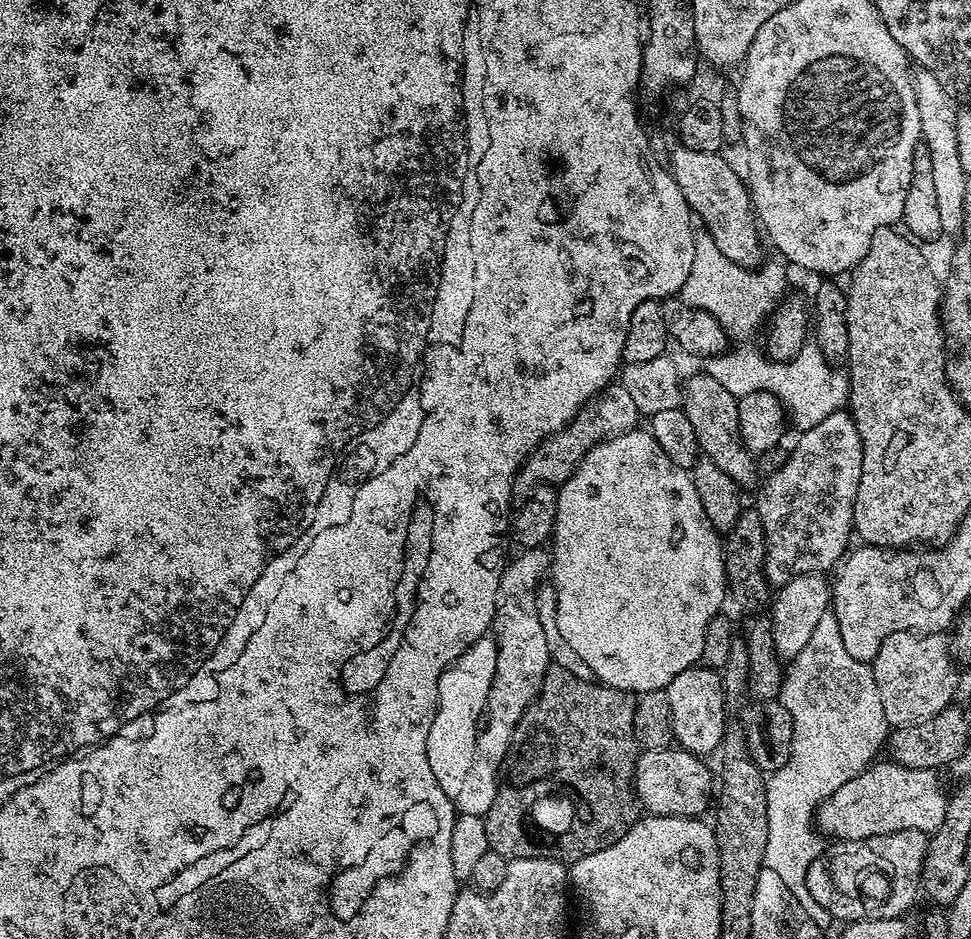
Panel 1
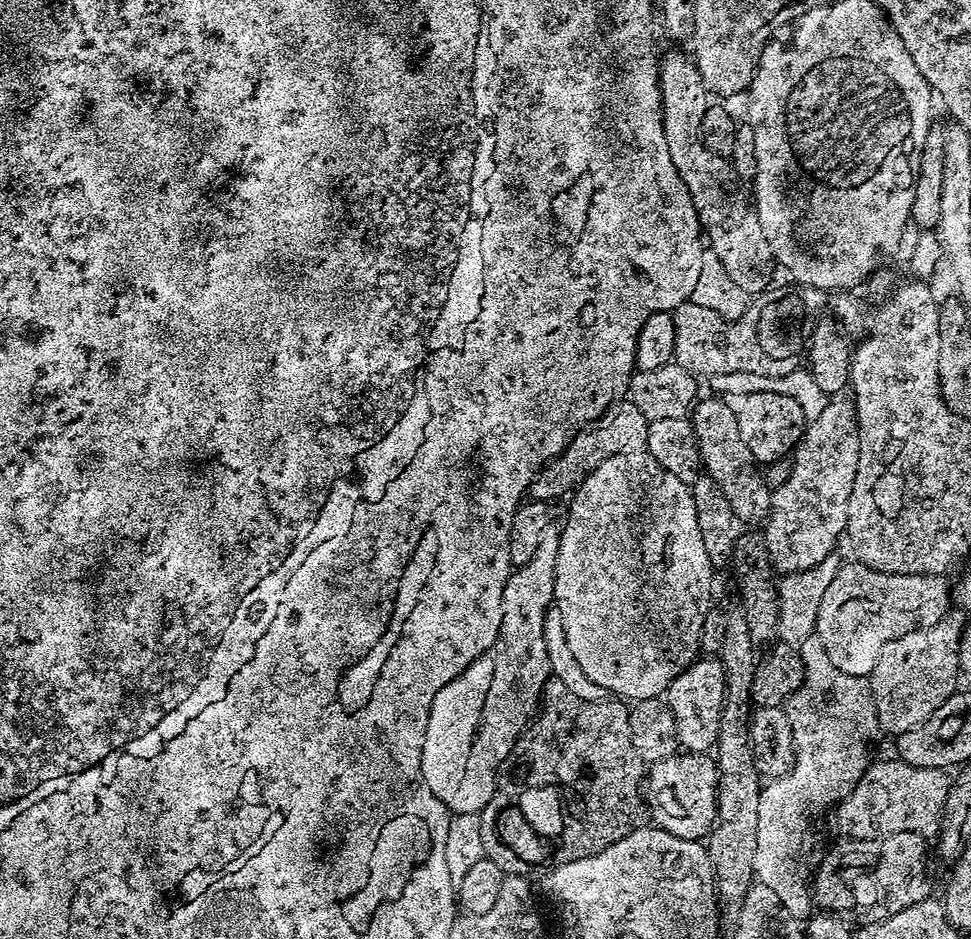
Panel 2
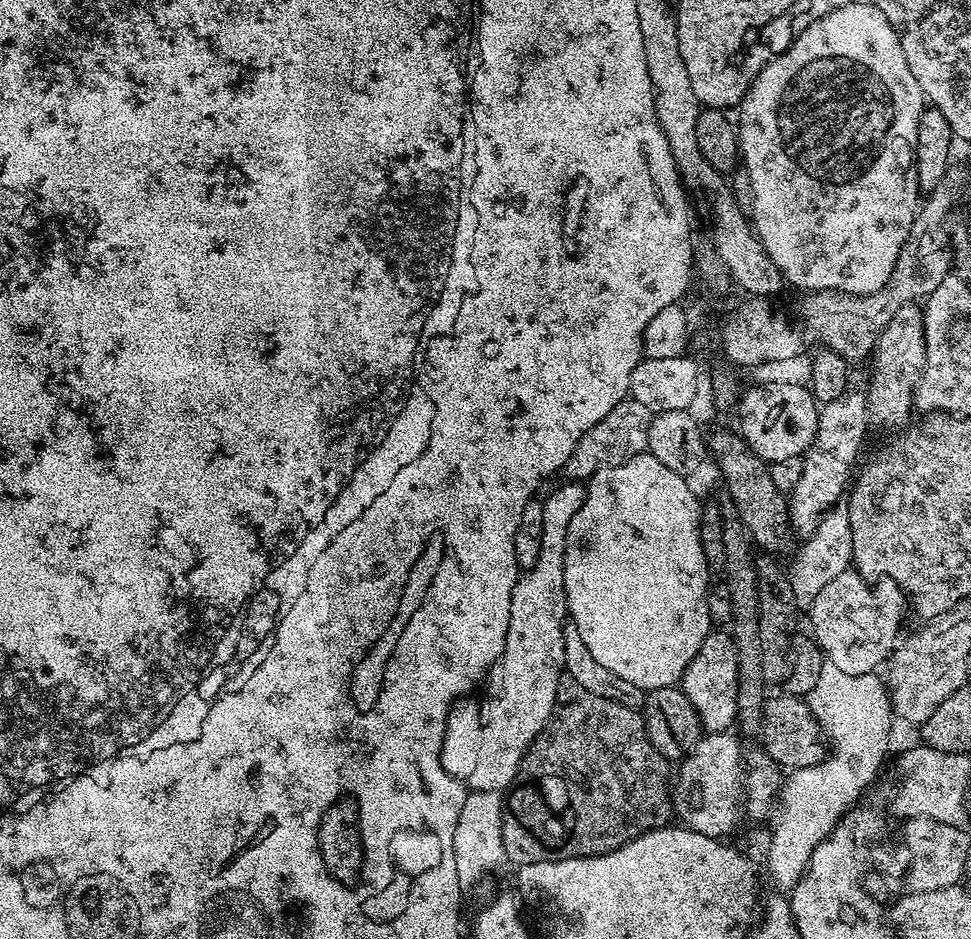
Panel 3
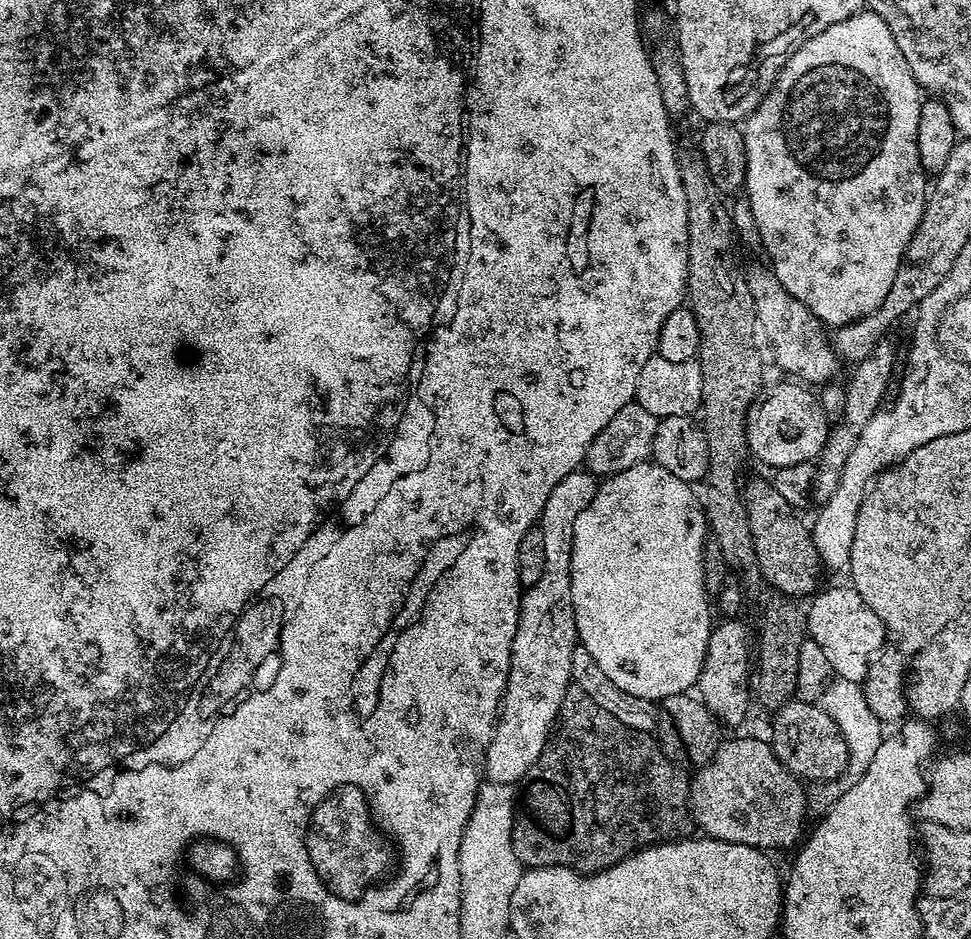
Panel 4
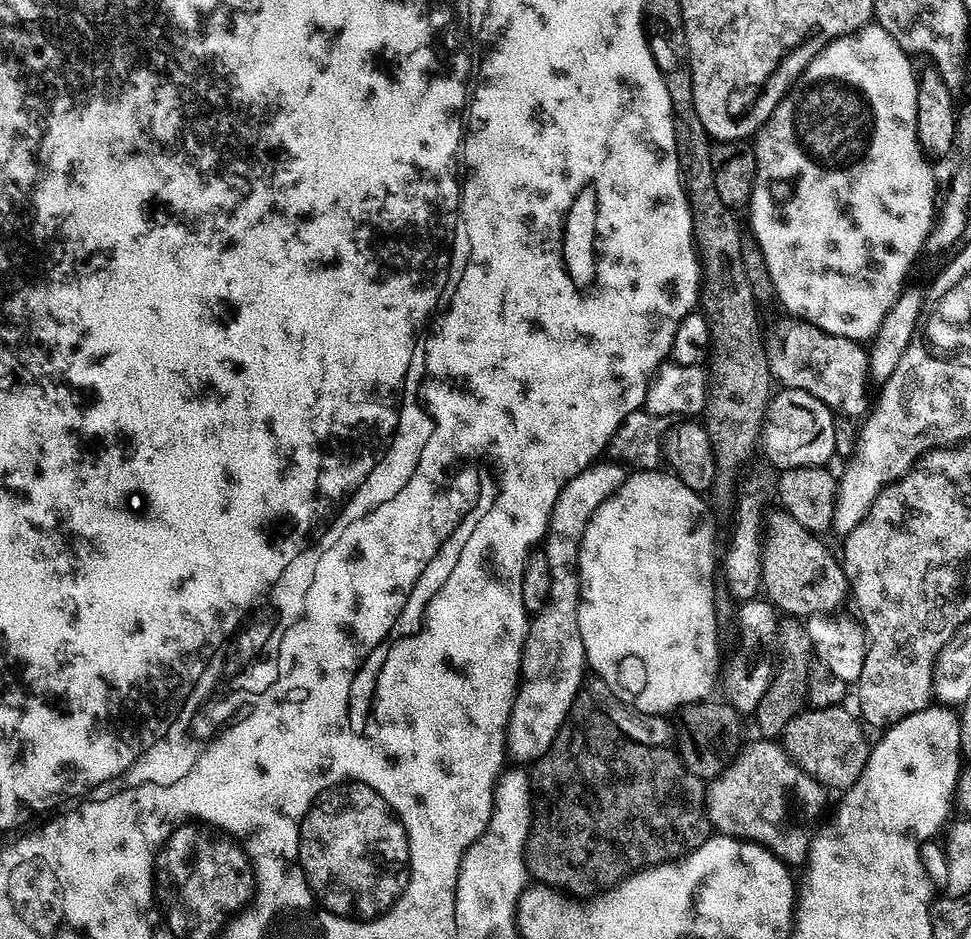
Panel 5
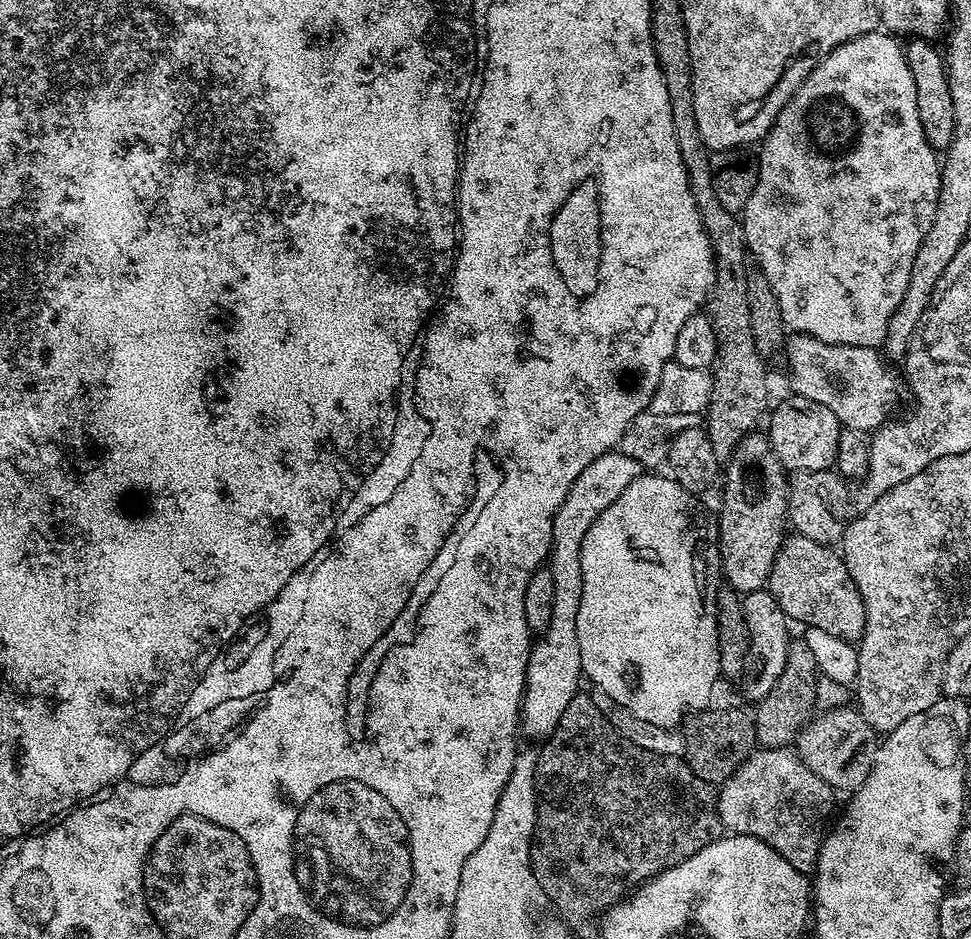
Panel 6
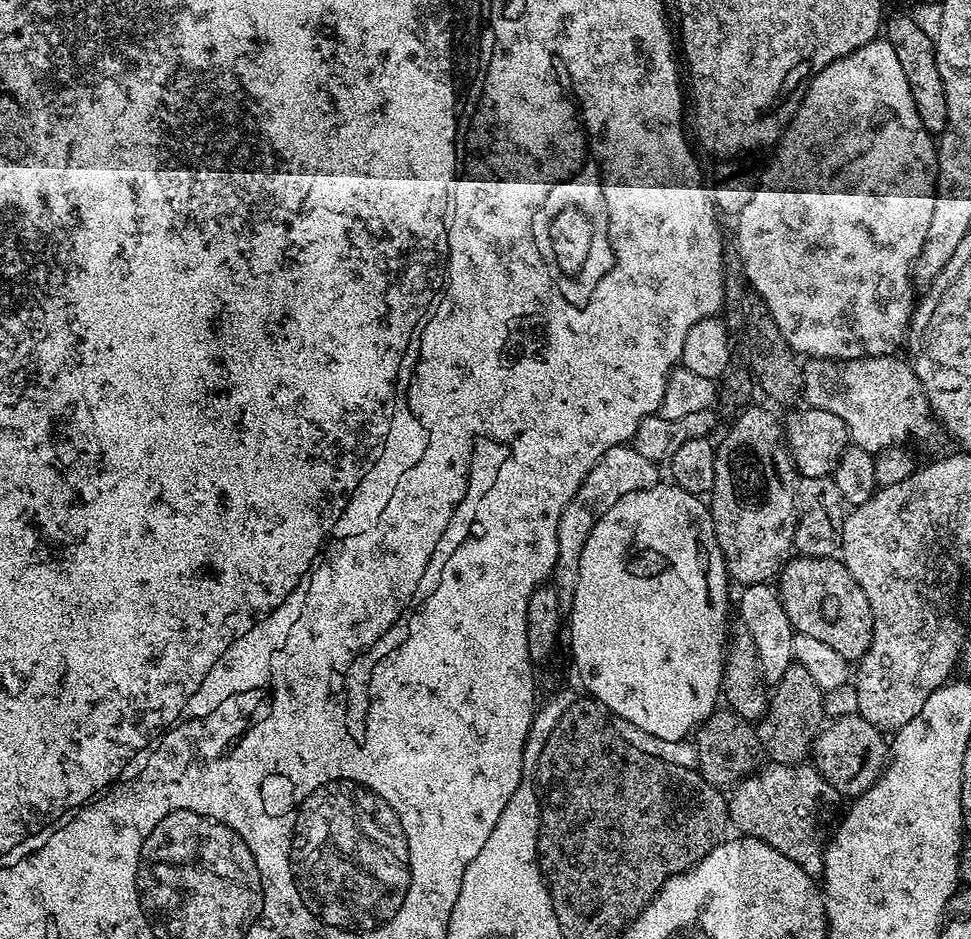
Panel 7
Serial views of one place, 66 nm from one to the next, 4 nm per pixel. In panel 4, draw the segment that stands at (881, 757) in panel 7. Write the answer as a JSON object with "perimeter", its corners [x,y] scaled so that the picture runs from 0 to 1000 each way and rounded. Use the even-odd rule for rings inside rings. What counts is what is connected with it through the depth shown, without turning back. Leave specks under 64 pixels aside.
{"perimeter":[[[815,744],[811,750],[798,755],[795,767],[793,791],[797,803],[809,816],[817,826],[825,832],[861,831],[873,820],[873,796],[863,769],[851,760],[843,749],[831,750],[822,744]]]}

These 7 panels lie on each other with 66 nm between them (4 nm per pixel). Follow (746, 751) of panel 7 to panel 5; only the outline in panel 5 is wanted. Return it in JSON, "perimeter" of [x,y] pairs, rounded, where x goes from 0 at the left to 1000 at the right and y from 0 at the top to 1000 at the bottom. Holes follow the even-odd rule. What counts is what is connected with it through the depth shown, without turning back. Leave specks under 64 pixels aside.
{"perimeter":[[[730,743],[714,750],[705,750],[698,758],[700,768],[697,766],[694,771],[694,797],[700,810],[716,826],[726,833],[739,826],[746,819],[746,815],[751,814],[764,796],[764,787],[762,788],[763,759],[757,758],[749,748],[738,745]]]}

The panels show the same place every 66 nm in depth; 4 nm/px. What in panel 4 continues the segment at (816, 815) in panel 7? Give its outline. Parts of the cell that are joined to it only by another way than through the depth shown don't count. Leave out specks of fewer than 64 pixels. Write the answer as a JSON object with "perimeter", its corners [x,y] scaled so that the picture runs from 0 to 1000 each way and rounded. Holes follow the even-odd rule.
{"perimeter":[[[766,784],[751,792],[750,789],[743,791],[735,807],[724,818],[716,819],[709,837],[709,858],[716,881],[721,881],[726,891],[753,899],[767,899],[784,905],[819,904],[830,886],[828,872],[832,869],[832,848],[827,838],[829,836],[809,816],[805,816],[790,787],[778,788],[774,784]]]}

